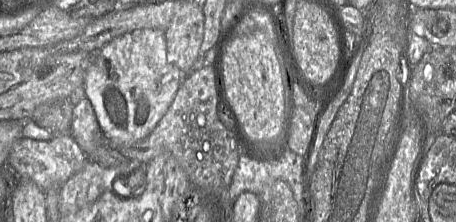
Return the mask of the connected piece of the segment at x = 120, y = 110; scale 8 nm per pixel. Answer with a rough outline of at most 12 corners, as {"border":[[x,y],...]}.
{"border":[[162,30],[90,53],[83,87],[109,146],[147,137],[187,75]]}

